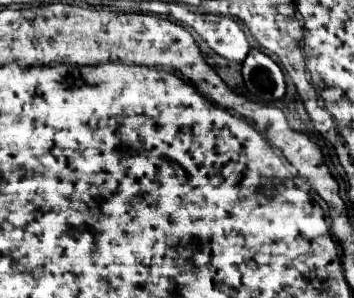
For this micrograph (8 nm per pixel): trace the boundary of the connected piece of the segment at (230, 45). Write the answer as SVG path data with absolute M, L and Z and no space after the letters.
M190 13L190 25L206 43L208 47L226 57L228 61L244 61L244 55L250 51L250 43L240 29L240 25L226 15L198 15Z

